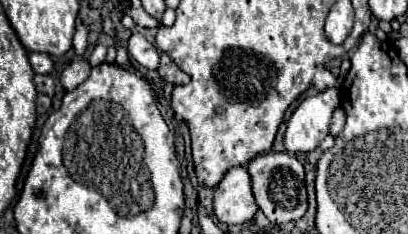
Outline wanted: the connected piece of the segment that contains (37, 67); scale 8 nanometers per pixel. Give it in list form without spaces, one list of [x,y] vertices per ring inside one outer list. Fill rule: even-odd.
[[[30,53],[30,65],[36,73],[52,73],[52,59],[46,53]]]

